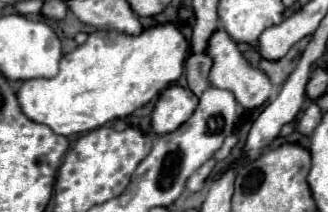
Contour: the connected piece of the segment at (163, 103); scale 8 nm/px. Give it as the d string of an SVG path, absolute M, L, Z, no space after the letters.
M180 85L166 87L152 111L152 131L156 135L166 135L178 129L196 109L198 97Z

